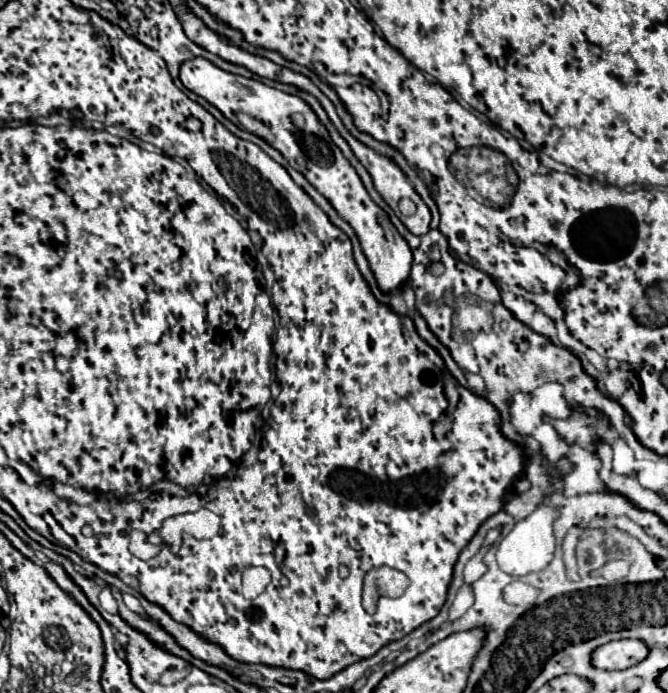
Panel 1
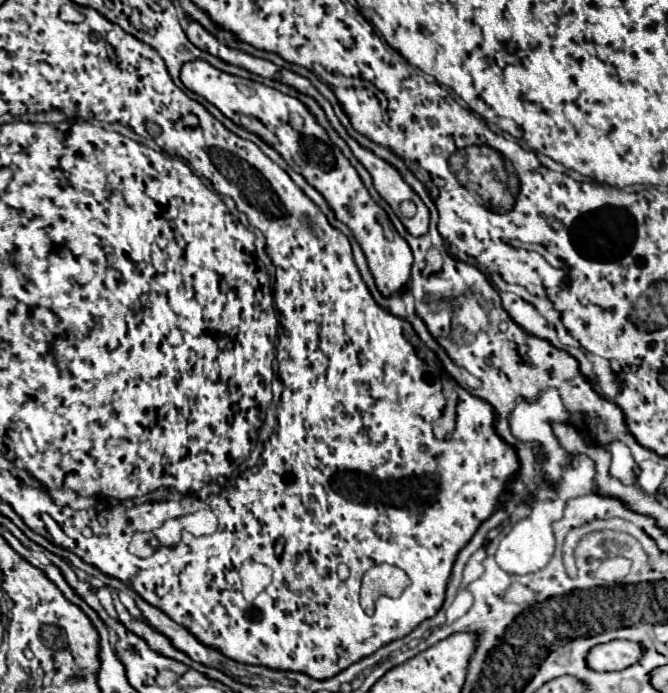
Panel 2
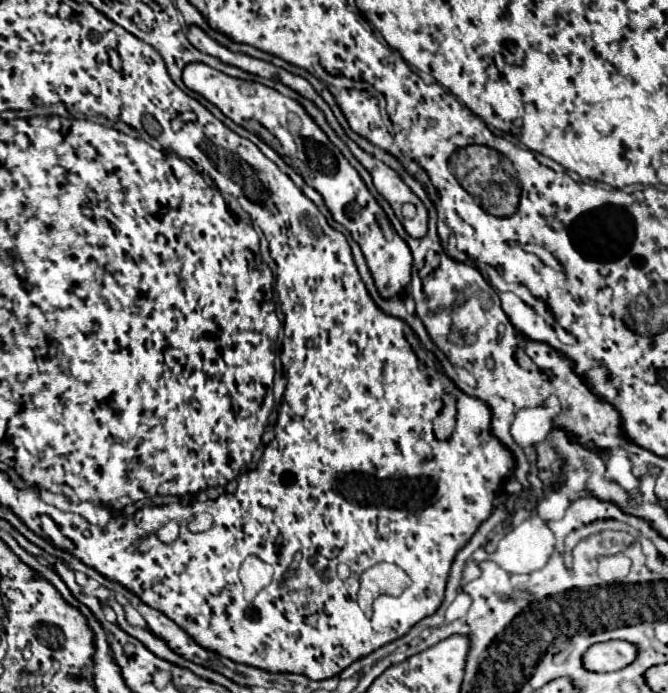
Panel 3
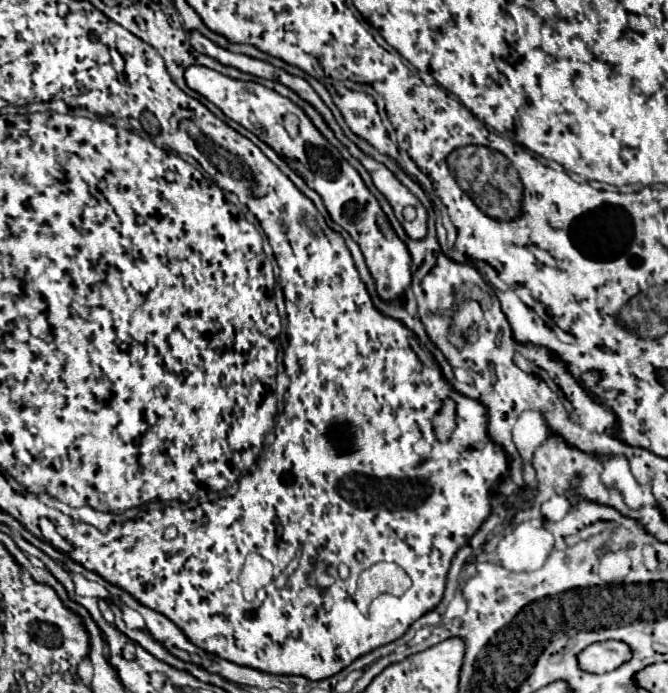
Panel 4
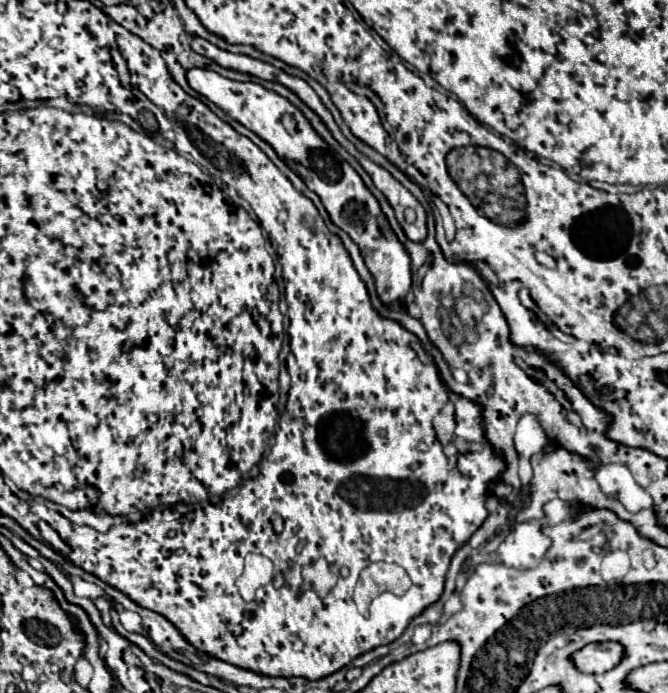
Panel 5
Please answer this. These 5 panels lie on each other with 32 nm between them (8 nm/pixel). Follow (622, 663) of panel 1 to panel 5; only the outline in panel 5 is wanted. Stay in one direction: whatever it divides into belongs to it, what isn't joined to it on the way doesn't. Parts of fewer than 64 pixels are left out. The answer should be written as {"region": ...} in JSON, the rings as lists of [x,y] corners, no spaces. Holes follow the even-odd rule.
{"region":[[[618,642],[588,644],[574,656],[574,664],[580,672],[602,674],[616,668],[624,658],[624,646]]]}

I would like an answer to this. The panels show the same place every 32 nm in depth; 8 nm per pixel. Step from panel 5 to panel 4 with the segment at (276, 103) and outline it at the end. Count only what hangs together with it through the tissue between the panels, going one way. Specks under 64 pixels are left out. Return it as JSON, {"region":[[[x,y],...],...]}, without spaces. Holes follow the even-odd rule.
{"region":[[[194,64],[184,72],[184,80],[188,88],[216,104],[230,120],[242,124],[246,130],[256,134],[262,142],[266,142],[296,174],[304,178],[304,182],[316,190],[332,220],[340,224],[360,246],[368,270],[376,282],[376,290],[382,300],[402,298],[410,286],[410,266],[412,258],[406,244],[392,230],[386,214],[382,212],[378,200],[362,182],[360,174],[342,158],[342,154],[322,136],[322,132],[312,124],[312,120],[304,114],[300,106],[292,100],[280,96],[276,90],[270,90],[258,82],[242,82],[228,78],[212,68]],[[288,116],[296,116],[296,128],[288,130]]]}

